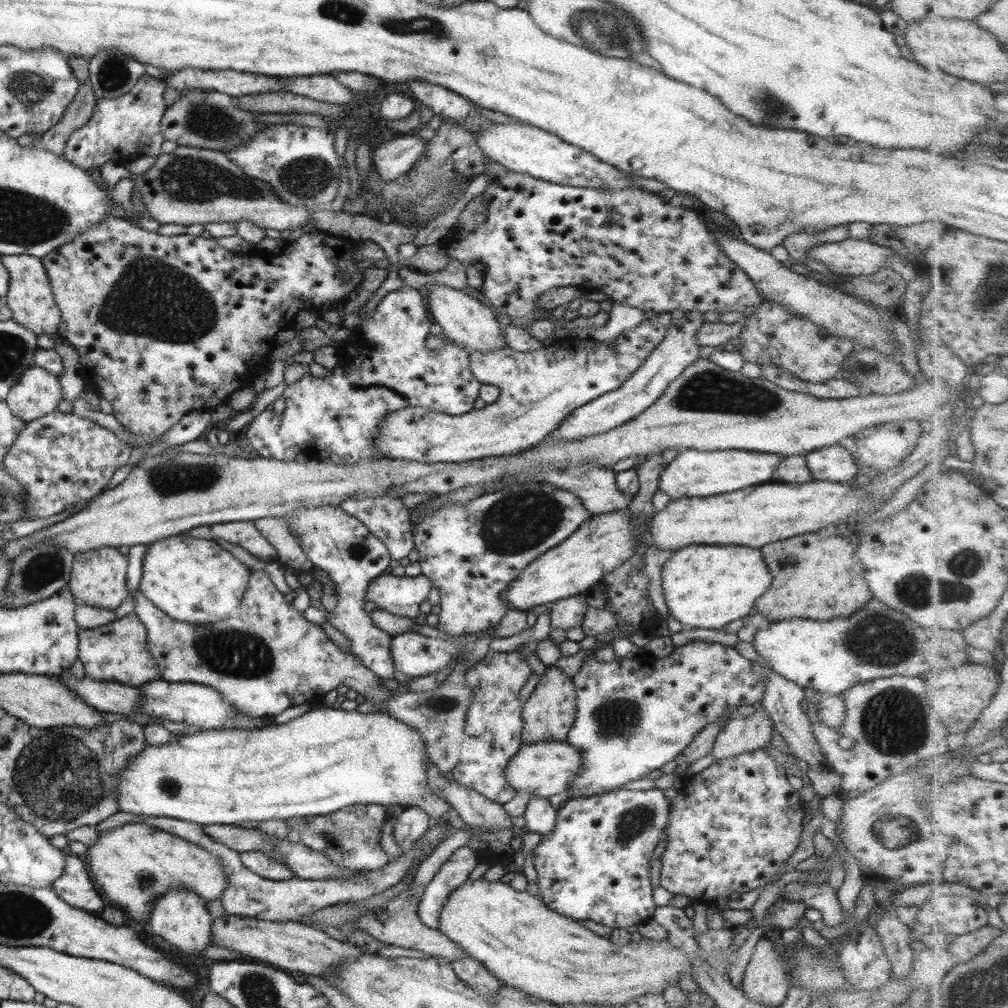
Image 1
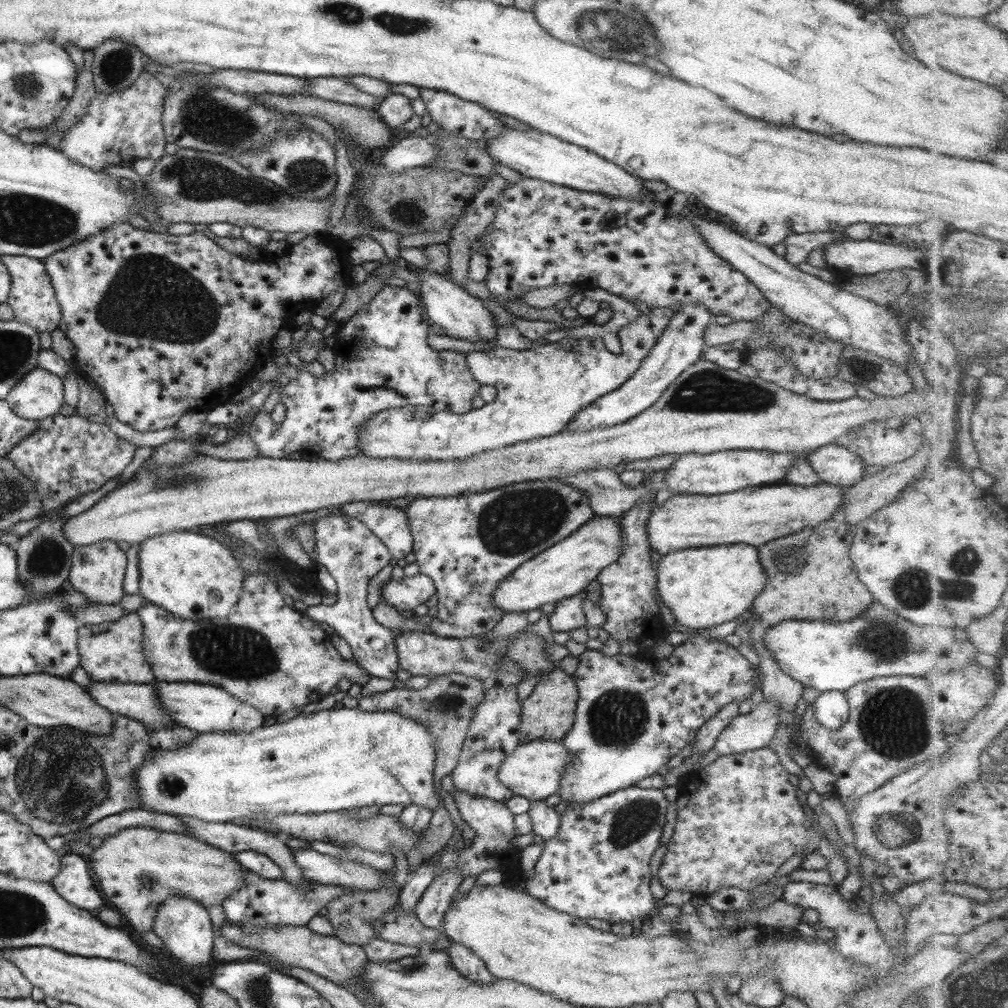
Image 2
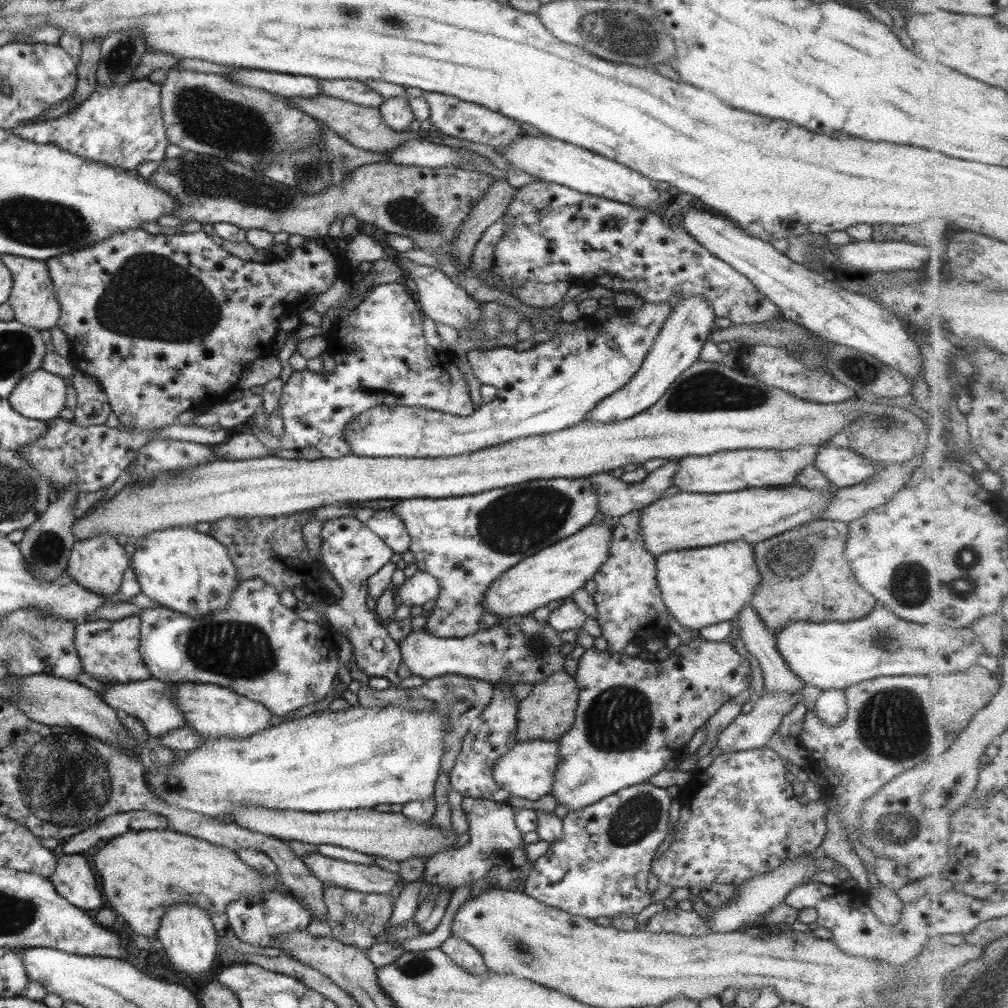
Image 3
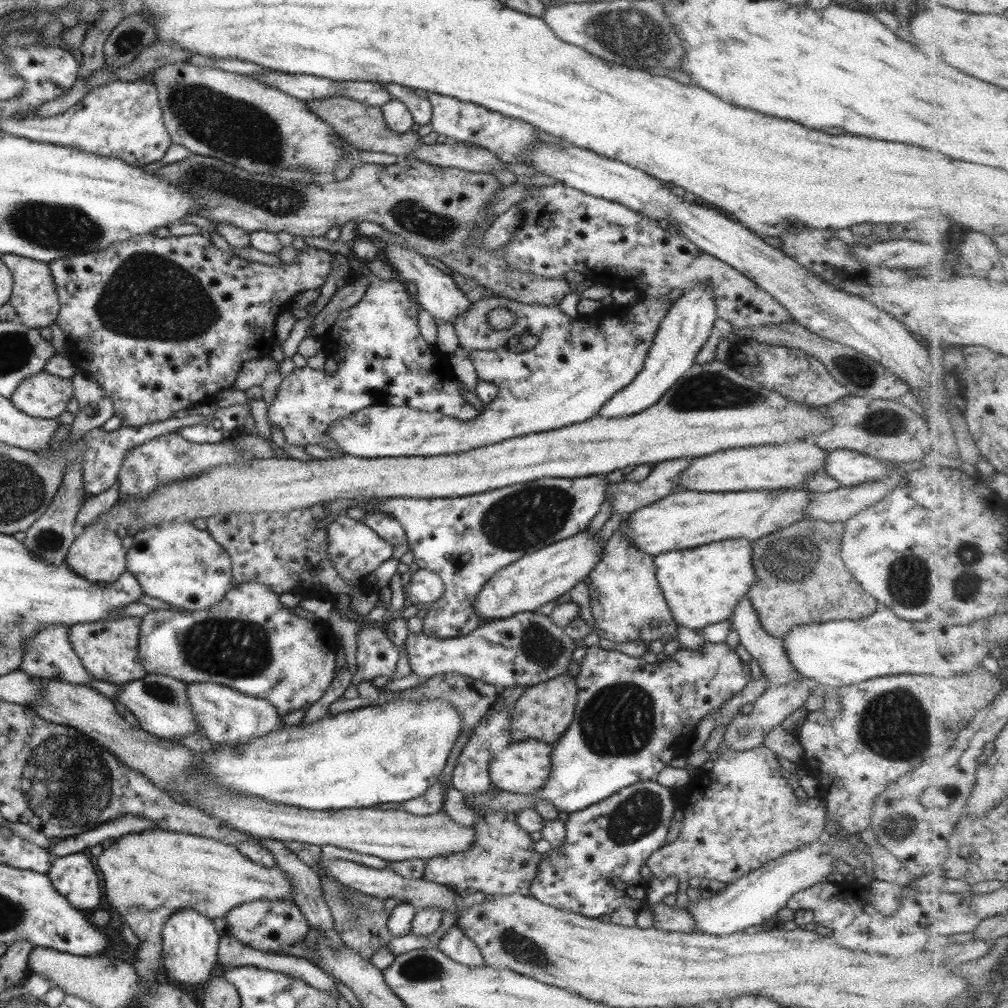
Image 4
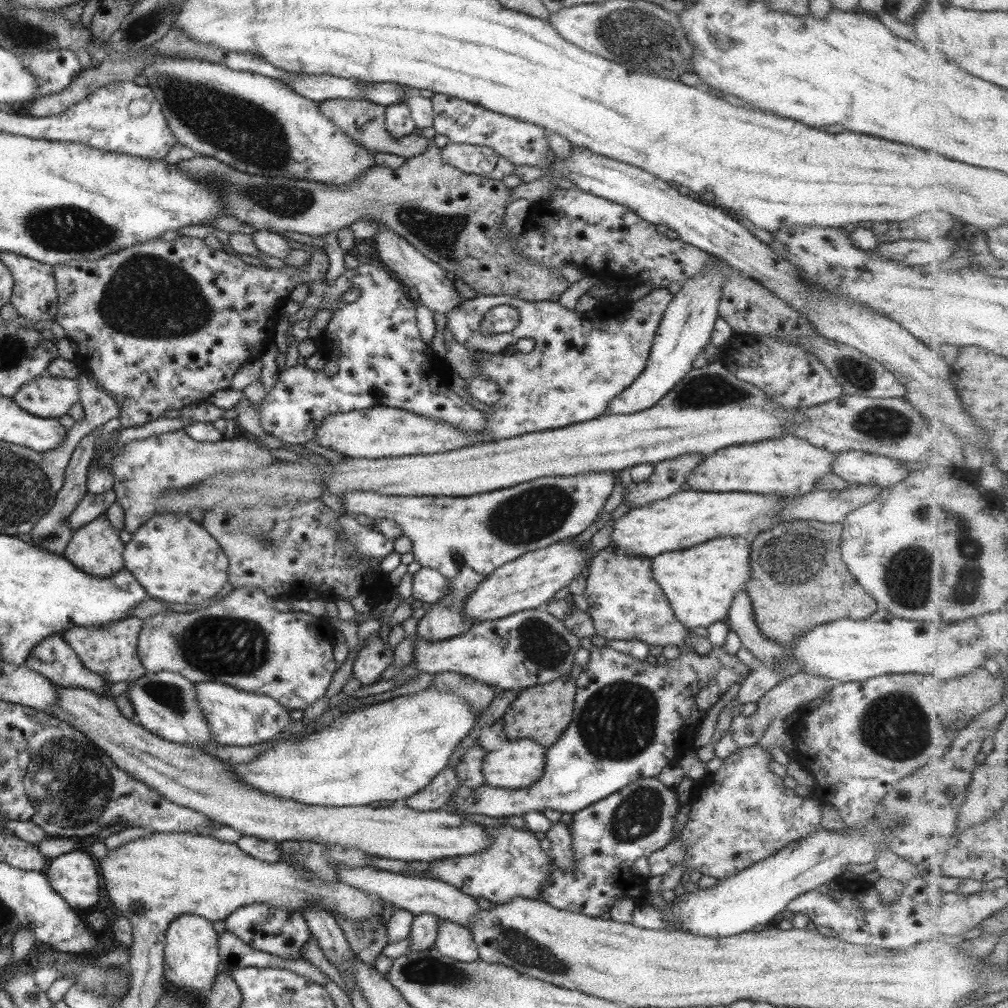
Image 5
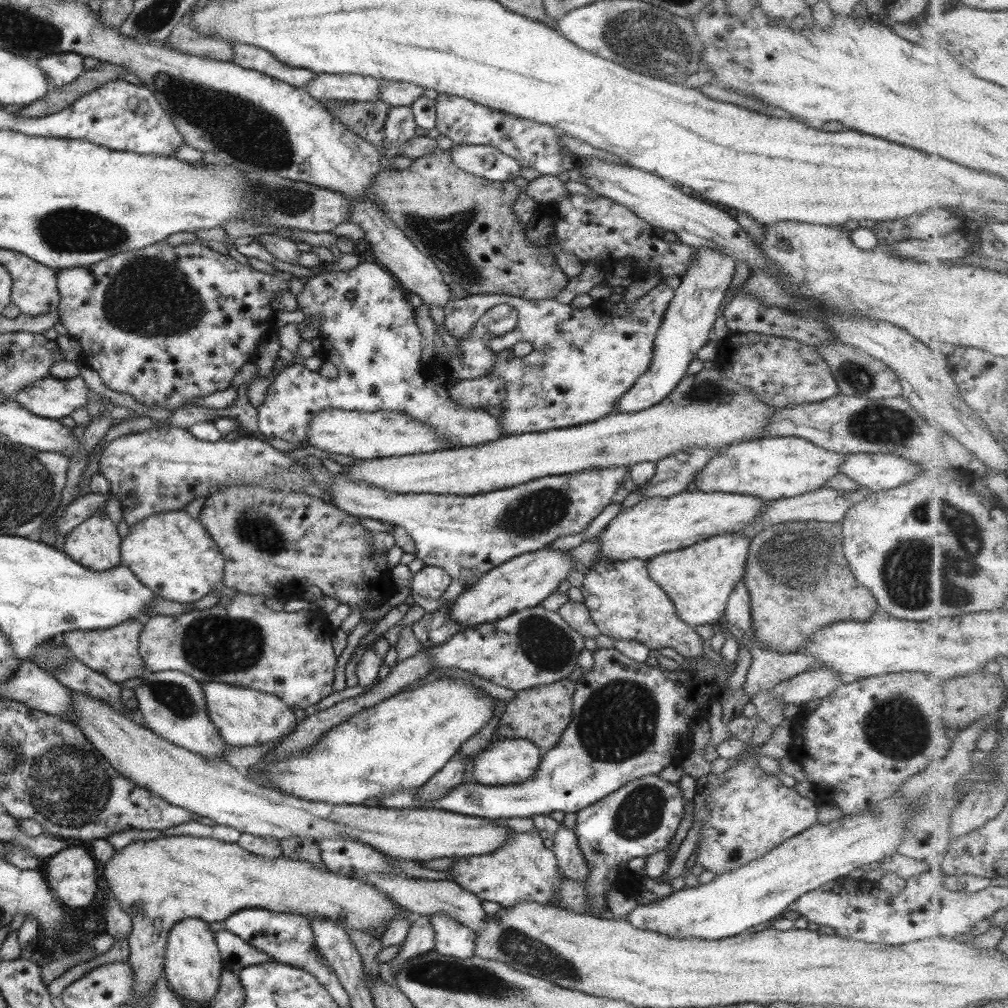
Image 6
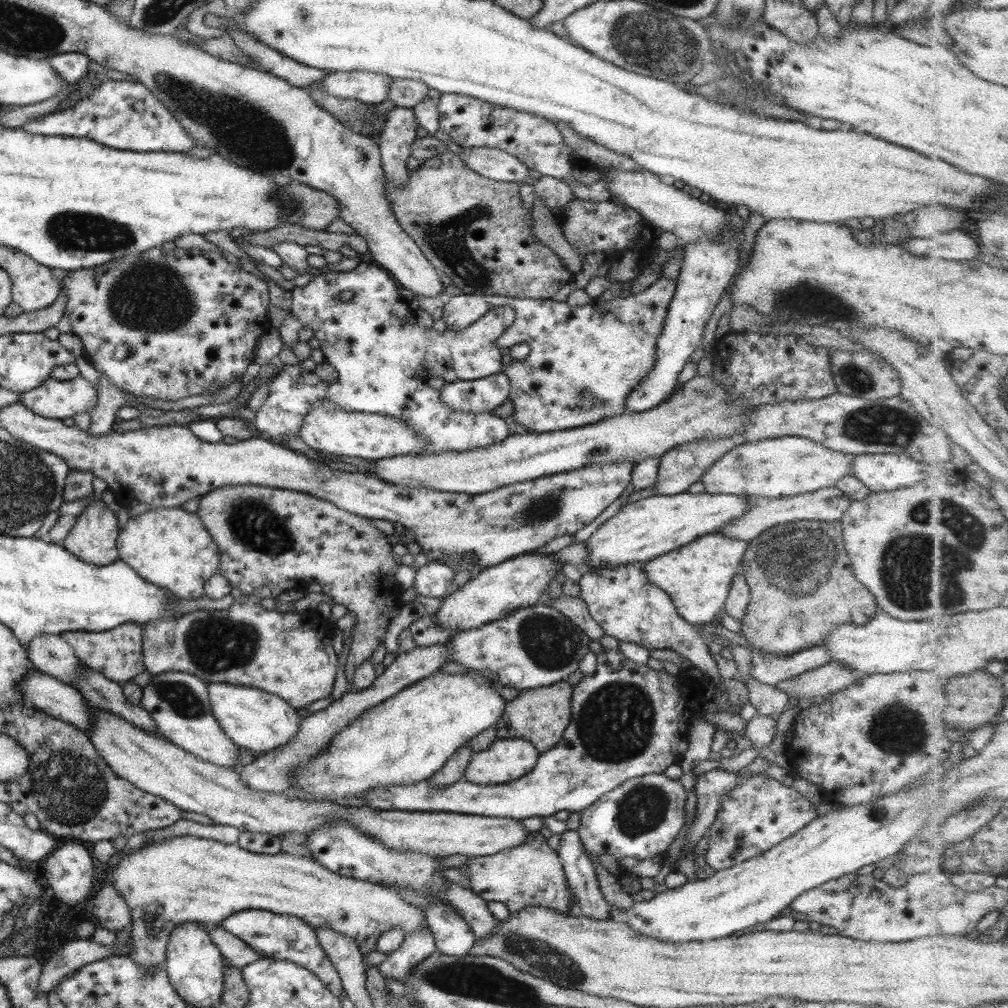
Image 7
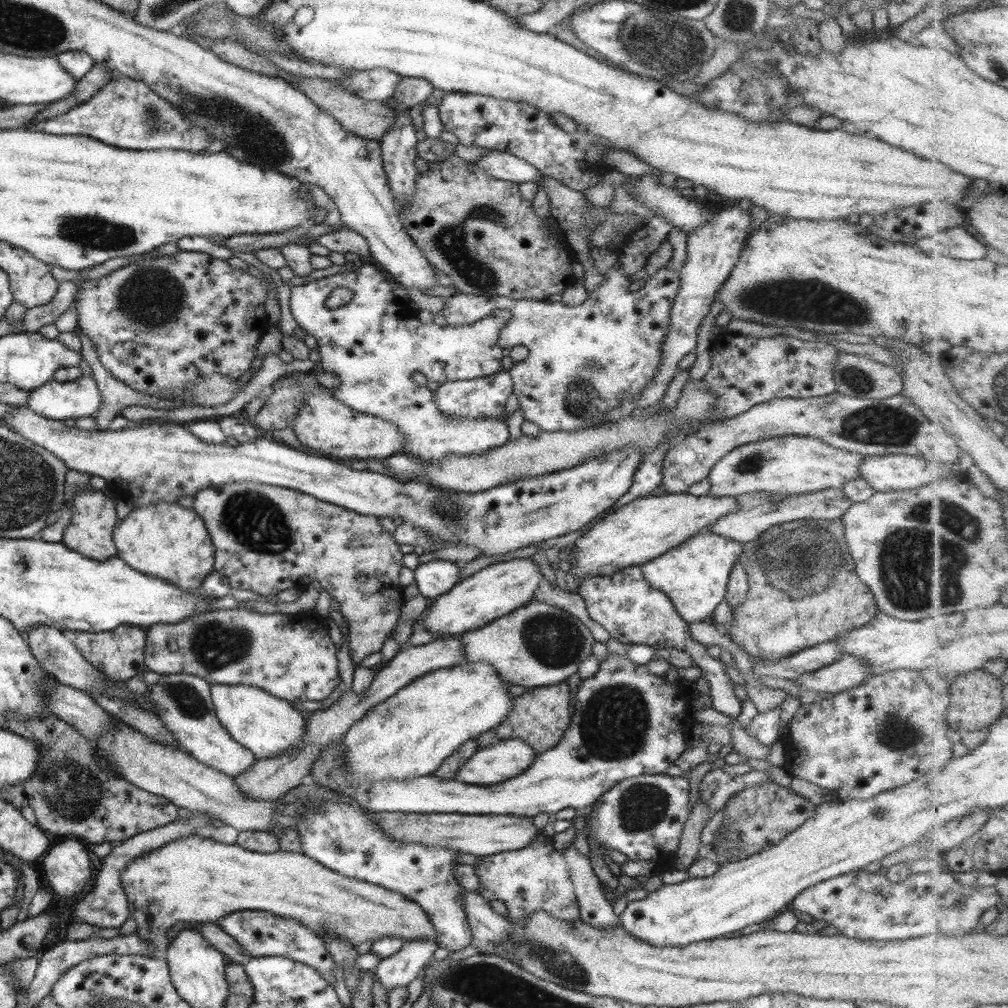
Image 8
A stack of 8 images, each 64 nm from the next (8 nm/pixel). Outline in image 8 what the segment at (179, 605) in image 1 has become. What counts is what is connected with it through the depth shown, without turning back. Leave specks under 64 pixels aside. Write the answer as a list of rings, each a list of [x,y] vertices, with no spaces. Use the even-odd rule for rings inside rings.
[[[157,503],[133,509],[117,522],[112,542],[116,556],[125,561],[129,568],[160,578],[181,590],[200,589],[201,582],[214,565],[214,547],[207,535],[203,520],[192,509],[186,509],[177,503]]]

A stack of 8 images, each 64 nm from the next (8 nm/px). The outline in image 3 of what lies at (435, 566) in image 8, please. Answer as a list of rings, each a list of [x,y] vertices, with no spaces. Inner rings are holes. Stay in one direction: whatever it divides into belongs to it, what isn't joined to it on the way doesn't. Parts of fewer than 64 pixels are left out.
[[[417,570],[411,577],[405,578],[392,594],[403,606],[422,606],[425,602],[437,598],[439,587],[430,574]]]

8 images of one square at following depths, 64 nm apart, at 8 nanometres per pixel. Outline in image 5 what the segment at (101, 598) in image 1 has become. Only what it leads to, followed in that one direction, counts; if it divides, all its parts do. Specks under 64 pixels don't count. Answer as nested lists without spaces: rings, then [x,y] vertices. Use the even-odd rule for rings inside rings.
[[[100,514],[95,521],[75,530],[71,541],[65,547],[62,556],[65,557],[77,570],[96,576],[97,578],[109,578],[124,568],[122,554],[124,544],[118,534],[107,521],[104,514]]]

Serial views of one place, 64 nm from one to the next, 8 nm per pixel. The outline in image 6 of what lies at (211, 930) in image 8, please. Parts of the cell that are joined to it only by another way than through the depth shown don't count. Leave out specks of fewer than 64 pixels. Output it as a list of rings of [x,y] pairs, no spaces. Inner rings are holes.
[[[221,929],[214,932],[215,945],[218,948],[222,964],[222,971],[239,973],[241,968],[253,966],[253,964],[265,964],[275,962],[267,954],[259,952],[253,945],[245,944],[238,936],[228,930]]]

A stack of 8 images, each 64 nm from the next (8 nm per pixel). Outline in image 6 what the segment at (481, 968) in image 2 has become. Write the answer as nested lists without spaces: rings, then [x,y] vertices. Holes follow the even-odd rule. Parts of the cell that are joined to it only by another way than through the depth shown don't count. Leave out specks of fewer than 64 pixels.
[[[431,914],[428,917],[434,930],[434,951],[457,959],[474,956],[476,935],[472,930],[444,914]]]

